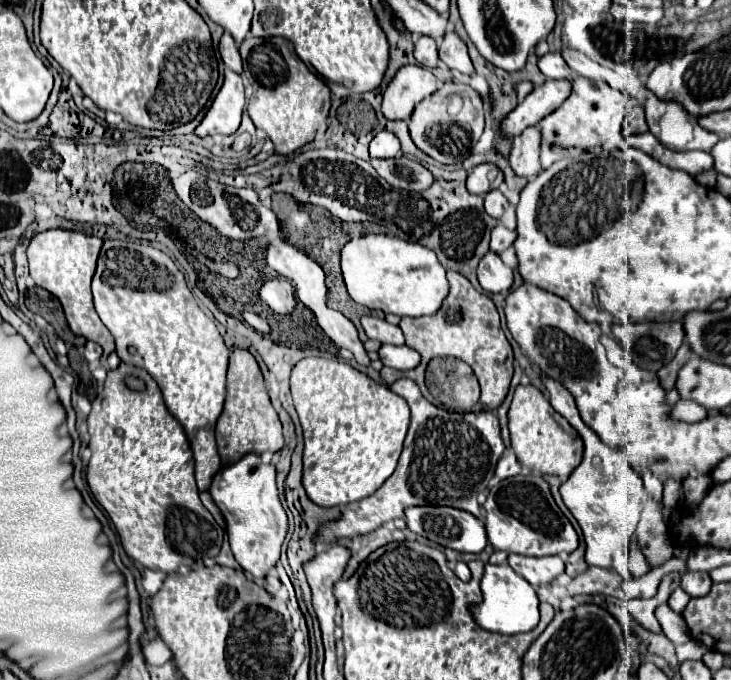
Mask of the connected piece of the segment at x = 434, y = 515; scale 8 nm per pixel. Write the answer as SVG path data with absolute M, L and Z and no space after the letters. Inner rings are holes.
M417 506L417 508L407 508L407 526L417 532L419 536L425 536L441 546L453 548L457 552L473 552L479 554L487 546L487 536L485 536L485 524L471 516L469 512L463 512L459 508L451 506Z

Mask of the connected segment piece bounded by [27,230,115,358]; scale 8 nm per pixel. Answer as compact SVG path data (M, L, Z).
M47 230L33 236L33 240L27 246L27 258L29 258L31 278L35 280L35 284L59 298L71 332L97 342L103 348L103 358L107 358L115 350L113 336L99 320L91 300L91 278L95 274L95 262L101 244L103 240L97 236L87 236L71 230Z

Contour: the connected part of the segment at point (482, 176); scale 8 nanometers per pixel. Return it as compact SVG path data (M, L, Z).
M479 164L467 178L467 190L477 196L485 196L487 192L499 188L503 182L503 172L495 164Z

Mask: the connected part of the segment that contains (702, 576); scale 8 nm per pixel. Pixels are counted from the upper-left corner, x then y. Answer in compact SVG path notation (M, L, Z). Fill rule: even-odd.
M685 572L681 576L681 588L689 594L689 596L707 596L707 592L711 590L711 576L707 572Z

